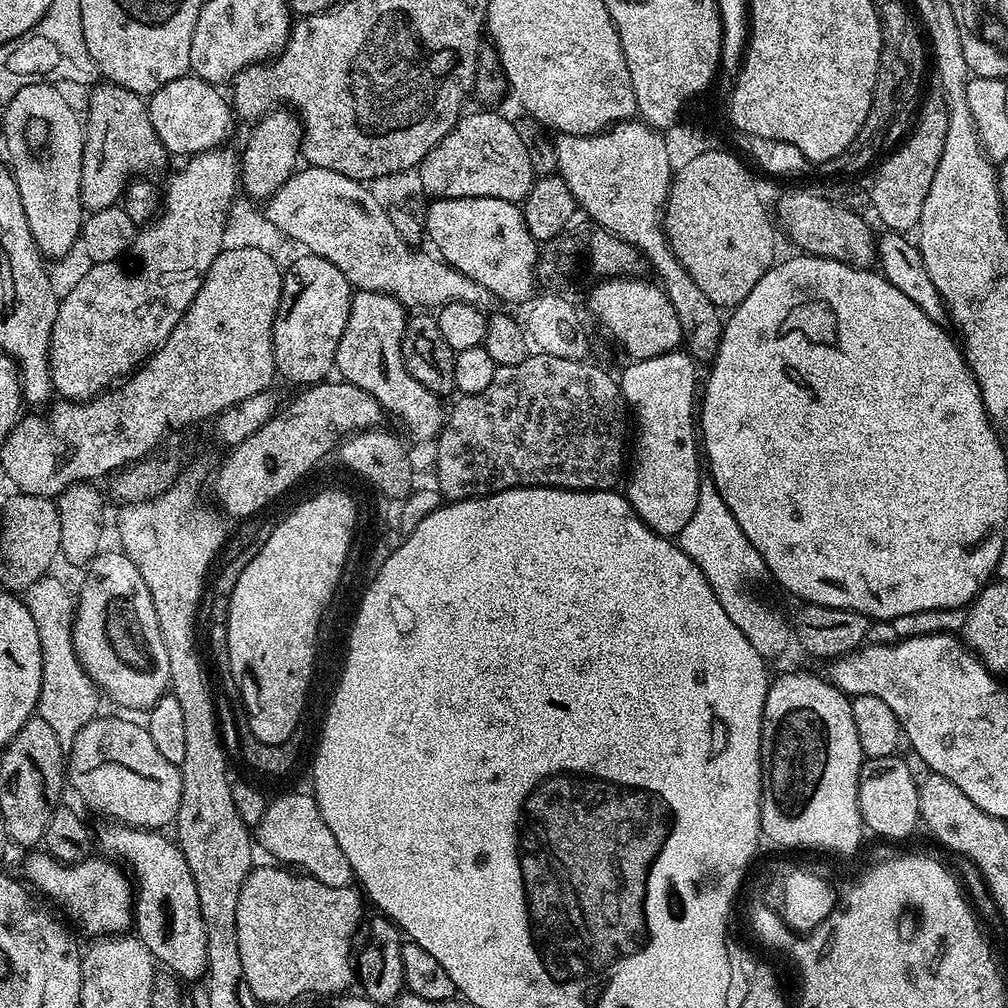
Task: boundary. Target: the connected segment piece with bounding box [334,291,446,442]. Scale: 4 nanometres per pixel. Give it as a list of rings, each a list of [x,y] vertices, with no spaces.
[[[357,291],[352,298],[350,314],[346,322],[346,330],[338,342],[336,351],[335,371],[341,372],[347,383],[366,390],[375,400],[382,405],[389,417],[396,416],[396,420],[416,440],[435,441],[444,427],[446,408],[440,404],[441,397],[435,396],[422,382],[418,382],[406,370],[402,358],[402,334],[406,323],[406,308],[400,301],[385,292],[361,292]]]

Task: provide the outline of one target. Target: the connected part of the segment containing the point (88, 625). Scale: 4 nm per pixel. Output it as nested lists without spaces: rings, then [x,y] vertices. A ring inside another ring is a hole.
[[[101,551],[93,557],[84,573],[84,585],[80,588],[80,596],[75,601],[75,620],[73,622],[73,644],[86,675],[95,681],[97,689],[108,695],[116,704],[124,708],[153,708],[169,691],[170,658],[166,658],[166,646],[162,643],[162,630],[158,626],[158,614],[154,614],[154,602],[150,598],[150,590],[146,590],[146,582],[142,582],[142,574],[138,574],[138,566],[130,562],[123,551]]]

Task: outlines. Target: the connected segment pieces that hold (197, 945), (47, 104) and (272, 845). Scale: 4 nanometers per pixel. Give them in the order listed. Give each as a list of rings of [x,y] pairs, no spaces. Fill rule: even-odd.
[[[105,823],[105,828],[98,832],[98,848],[105,857],[116,862],[128,860],[127,867],[134,877],[134,932],[141,942],[148,947],[152,959],[164,964],[171,975],[181,981],[196,980],[208,970],[206,956],[206,926],[202,922],[202,910],[198,906],[198,890],[190,874],[190,866],[182,854],[175,839],[164,837],[160,830],[147,828],[130,828],[126,824]]]
[[[51,84],[22,86],[22,90],[18,90],[18,94],[14,94],[14,98],[10,98],[10,102],[2,108],[4,148],[8,151],[9,160],[7,163],[12,176],[18,182],[18,194],[22,194],[22,207],[26,209],[26,222],[30,222],[30,234],[34,234],[34,242],[41,256],[49,261],[60,260],[72,247],[77,247],[80,228],[86,217],[86,209],[80,200],[84,124],[81,117],[80,120],[76,117],[75,110],[68,105],[67,98],[60,90]]]
[[[290,792],[276,799],[272,798],[262,816],[262,822],[255,827],[254,836],[256,842],[267,850],[269,857],[286,866],[301,866],[301,871],[326,886],[346,888],[355,879],[342,846],[322,818],[316,799],[311,793]]]

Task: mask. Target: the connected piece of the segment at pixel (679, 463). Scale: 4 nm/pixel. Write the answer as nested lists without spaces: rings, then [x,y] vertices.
[[[677,350],[675,352],[667,352],[666,354],[658,354],[654,358],[646,358],[645,360],[632,360],[624,368],[624,373],[619,373],[618,383],[620,385],[620,392],[624,396],[625,405],[636,415],[636,445],[631,445],[630,448],[630,467],[626,472],[626,484],[628,480],[628,489],[626,495],[630,506],[638,514],[638,518],[642,518],[642,522],[646,522],[646,526],[650,526],[650,530],[657,532],[659,536],[667,536],[669,538],[679,537],[682,526],[686,526],[686,522],[690,522],[690,518],[694,514],[694,510],[700,501],[700,485],[702,477],[700,477],[700,468],[702,472],[702,456],[698,451],[698,380],[696,384],[696,368],[698,368],[697,361],[693,360],[688,355],[687,351]]]

